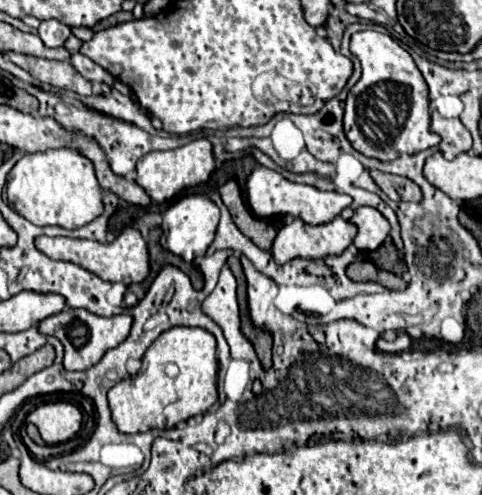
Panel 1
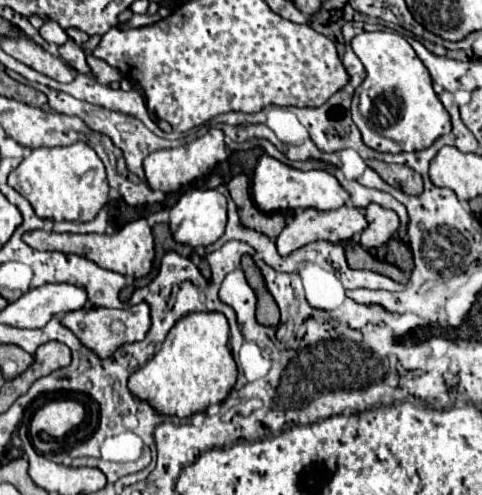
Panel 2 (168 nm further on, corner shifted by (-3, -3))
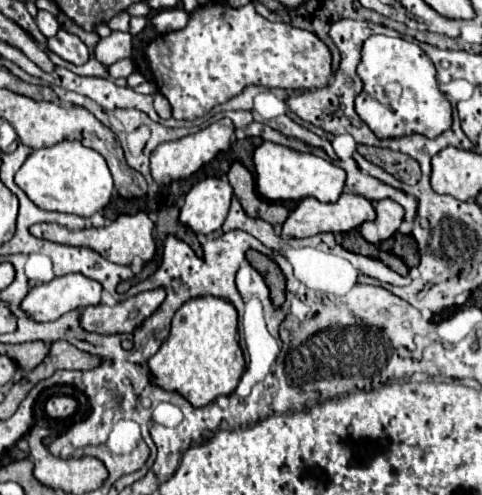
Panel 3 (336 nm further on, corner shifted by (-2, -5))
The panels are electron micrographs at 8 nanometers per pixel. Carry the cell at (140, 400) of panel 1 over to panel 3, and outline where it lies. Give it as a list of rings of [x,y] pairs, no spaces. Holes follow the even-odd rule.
[[[212,294],[184,302],[174,314],[170,336],[148,364],[160,388],[182,394],[192,406],[206,406],[218,396],[232,394],[244,372],[244,354],[238,340],[238,312],[232,302],[214,298]]]

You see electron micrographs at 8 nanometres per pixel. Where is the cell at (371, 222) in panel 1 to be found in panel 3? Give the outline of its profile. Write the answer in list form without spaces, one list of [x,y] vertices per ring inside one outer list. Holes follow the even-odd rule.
[[[388,198],[374,202],[374,208],[378,214],[376,220],[364,222],[360,226],[360,234],[372,244],[380,244],[396,234],[396,230],[400,228],[400,222],[404,218],[404,210],[402,210],[402,206],[398,206],[398,202],[388,200]]]

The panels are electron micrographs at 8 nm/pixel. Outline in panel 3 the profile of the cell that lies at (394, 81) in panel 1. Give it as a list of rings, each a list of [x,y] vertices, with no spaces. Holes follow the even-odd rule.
[[[370,36],[362,48],[358,76],[364,88],[356,98],[356,112],[378,138],[400,138],[408,134],[436,138],[450,128],[452,106],[438,88],[434,64],[418,44],[404,38]]]

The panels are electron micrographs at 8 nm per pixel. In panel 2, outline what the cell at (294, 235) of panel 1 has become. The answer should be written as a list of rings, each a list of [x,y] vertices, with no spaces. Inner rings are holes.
[[[341,206],[337,210],[329,210],[329,212],[319,212],[319,210],[299,210],[295,216],[289,218],[287,226],[283,228],[283,232],[279,234],[277,238],[277,252],[281,256],[289,256],[291,252],[303,248],[305,244],[309,242],[315,242],[315,240],[327,240],[329,244],[341,244],[341,242],[347,242],[351,240],[355,234],[359,234],[361,230],[367,228],[367,220],[363,216],[363,210],[359,208],[349,208],[349,206]]]

